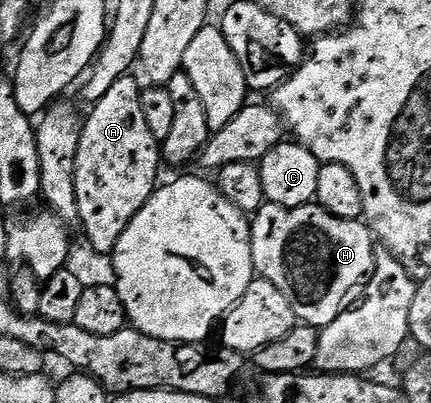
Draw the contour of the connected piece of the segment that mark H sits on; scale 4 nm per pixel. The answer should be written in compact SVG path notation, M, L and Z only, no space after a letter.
M265 205L256 212L255 215L251 216L250 226L252 229L252 270L259 278L270 281L270 285L274 285L274 289L278 289L278 293L282 293L282 297L290 303L290 309L296 315L297 320L303 326L314 327L317 329L323 329L329 327L340 312L345 310L348 298L352 294L359 292L361 289L368 286L368 278L374 273L376 268L376 253L377 248L374 246L374 236L371 231L368 230L367 226L360 219L338 219L333 215L325 211L323 207L319 205L309 205L307 207L296 207L293 211L287 211L285 207L274 207L271 205Z

